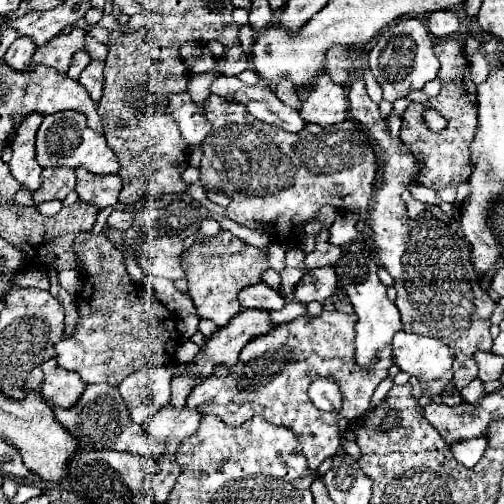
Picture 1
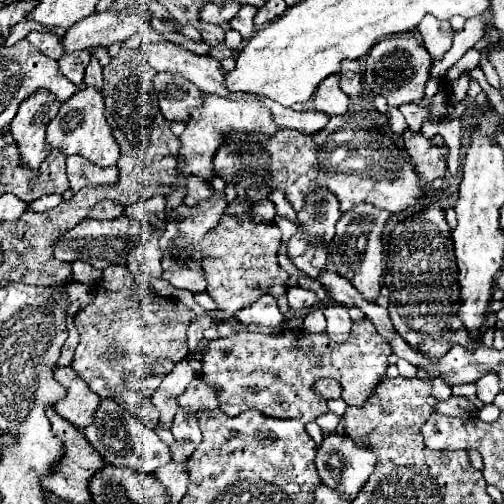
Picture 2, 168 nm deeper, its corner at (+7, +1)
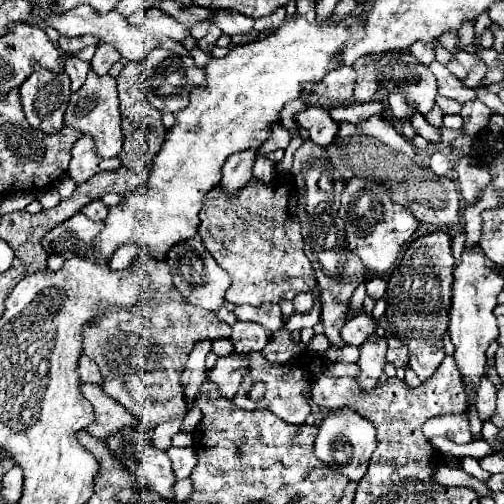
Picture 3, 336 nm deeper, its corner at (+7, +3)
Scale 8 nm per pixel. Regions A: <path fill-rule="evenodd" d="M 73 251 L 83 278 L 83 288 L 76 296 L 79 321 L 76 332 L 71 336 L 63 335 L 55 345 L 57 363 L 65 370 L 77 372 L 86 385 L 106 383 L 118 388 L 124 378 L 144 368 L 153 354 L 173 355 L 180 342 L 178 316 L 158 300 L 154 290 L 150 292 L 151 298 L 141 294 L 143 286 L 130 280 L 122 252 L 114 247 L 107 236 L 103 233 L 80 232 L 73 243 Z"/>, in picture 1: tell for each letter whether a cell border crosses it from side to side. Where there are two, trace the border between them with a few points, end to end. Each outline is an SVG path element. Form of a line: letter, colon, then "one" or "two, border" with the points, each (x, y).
A: one

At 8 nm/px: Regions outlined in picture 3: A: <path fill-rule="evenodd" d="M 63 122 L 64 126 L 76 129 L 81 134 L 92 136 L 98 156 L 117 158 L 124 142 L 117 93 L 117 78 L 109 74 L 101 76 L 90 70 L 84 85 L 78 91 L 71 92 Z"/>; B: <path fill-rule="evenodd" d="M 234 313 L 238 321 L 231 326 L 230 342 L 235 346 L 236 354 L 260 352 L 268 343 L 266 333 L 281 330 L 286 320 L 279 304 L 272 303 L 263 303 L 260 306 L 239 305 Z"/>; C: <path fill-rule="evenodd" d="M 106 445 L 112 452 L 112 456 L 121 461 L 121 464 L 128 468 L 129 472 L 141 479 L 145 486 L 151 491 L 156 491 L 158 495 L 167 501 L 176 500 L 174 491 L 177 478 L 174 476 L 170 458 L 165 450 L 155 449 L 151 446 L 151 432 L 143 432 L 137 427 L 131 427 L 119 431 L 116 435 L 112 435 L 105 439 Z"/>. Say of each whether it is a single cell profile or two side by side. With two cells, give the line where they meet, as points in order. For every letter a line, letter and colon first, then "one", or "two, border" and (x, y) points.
A: one
B: two, border (238, 320), (256, 322), (266, 332)
C: one

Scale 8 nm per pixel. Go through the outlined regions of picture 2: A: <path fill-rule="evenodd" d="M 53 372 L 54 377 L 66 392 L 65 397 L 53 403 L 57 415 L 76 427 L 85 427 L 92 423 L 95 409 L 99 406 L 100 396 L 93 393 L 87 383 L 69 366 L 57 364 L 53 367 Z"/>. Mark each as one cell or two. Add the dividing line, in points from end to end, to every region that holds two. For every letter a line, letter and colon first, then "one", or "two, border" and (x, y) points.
A: one

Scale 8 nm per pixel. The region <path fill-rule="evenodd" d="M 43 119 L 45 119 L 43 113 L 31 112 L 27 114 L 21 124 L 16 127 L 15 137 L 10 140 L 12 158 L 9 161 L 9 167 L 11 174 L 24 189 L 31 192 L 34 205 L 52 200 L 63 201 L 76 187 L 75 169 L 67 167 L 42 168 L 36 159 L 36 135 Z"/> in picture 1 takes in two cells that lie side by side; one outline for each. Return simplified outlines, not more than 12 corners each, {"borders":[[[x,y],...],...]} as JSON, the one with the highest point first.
{"borders":[[[31,112],[10,140],[9,167],[24,189],[42,184],[36,135],[45,115]],[[42,168],[34,205],[63,199],[76,187],[75,169]]]}

